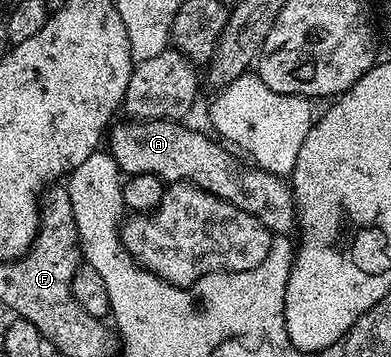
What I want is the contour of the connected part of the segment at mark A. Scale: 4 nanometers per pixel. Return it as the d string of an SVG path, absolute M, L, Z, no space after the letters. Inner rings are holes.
M132 119L126 123L116 123L109 132L109 153L123 174L128 177L157 175L167 184L196 184L201 190L245 210L245 214L253 214L253 218L262 222L272 234L279 235L280 232L283 235L280 237L287 238L290 232L292 235L296 231L295 193L284 177L274 176L258 166L242 168L218 139L210 140L205 133L186 128L186 123L177 120Z

